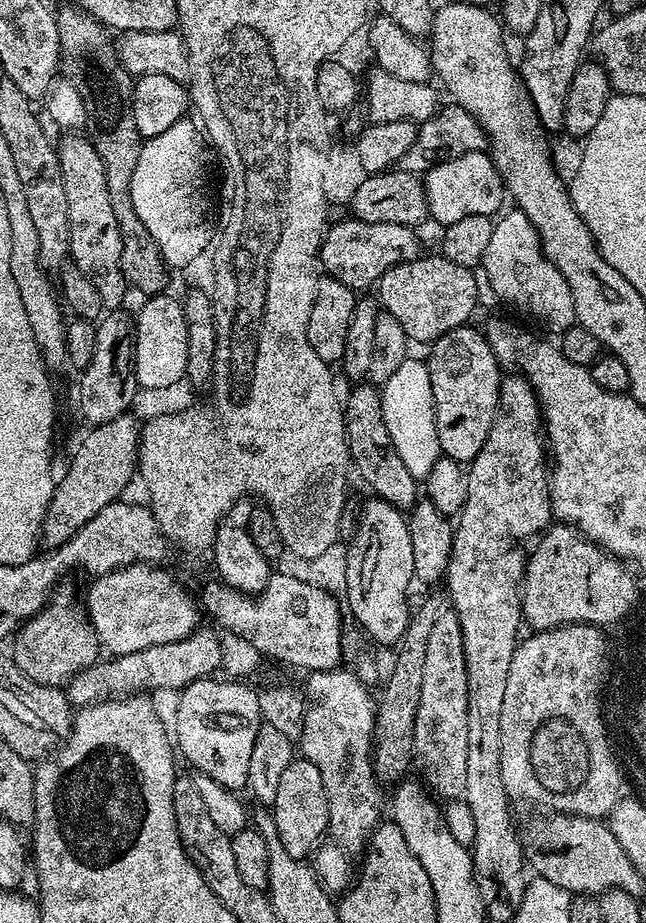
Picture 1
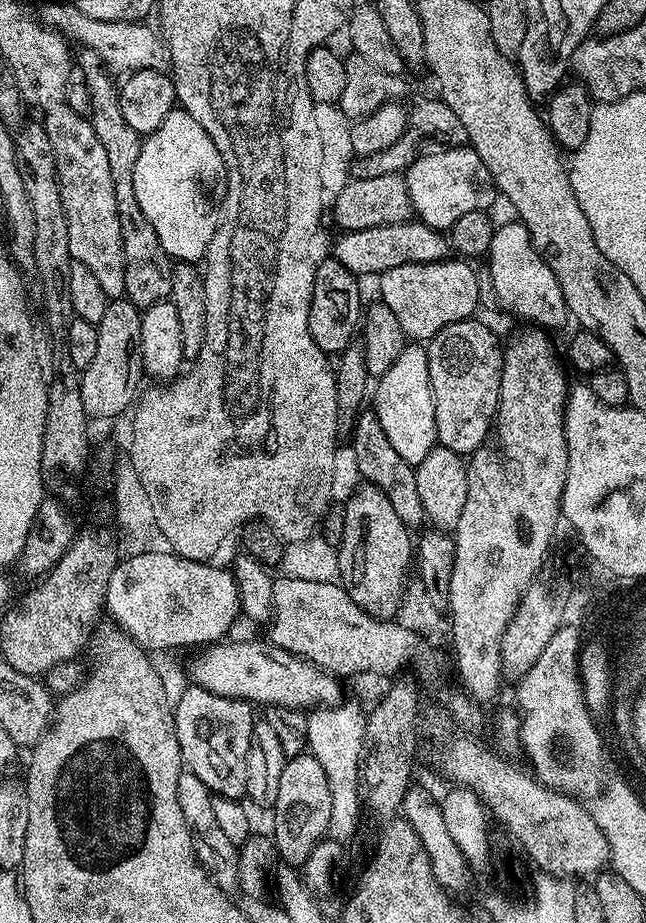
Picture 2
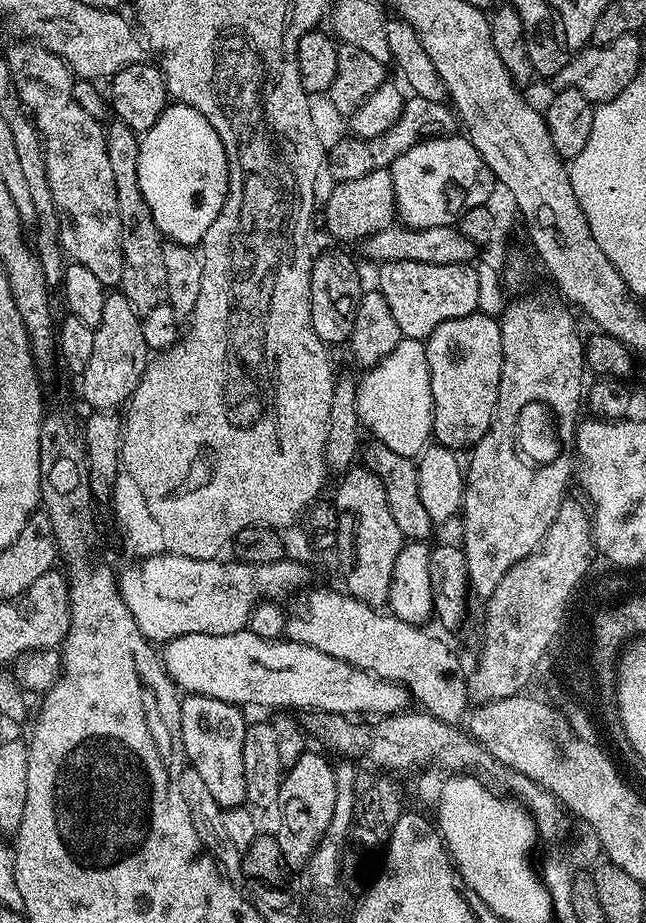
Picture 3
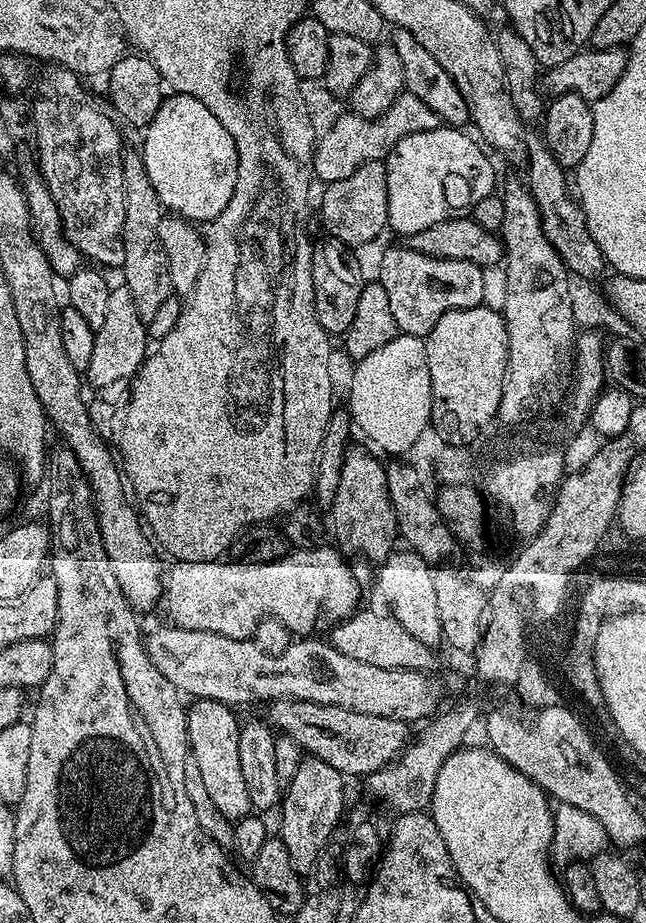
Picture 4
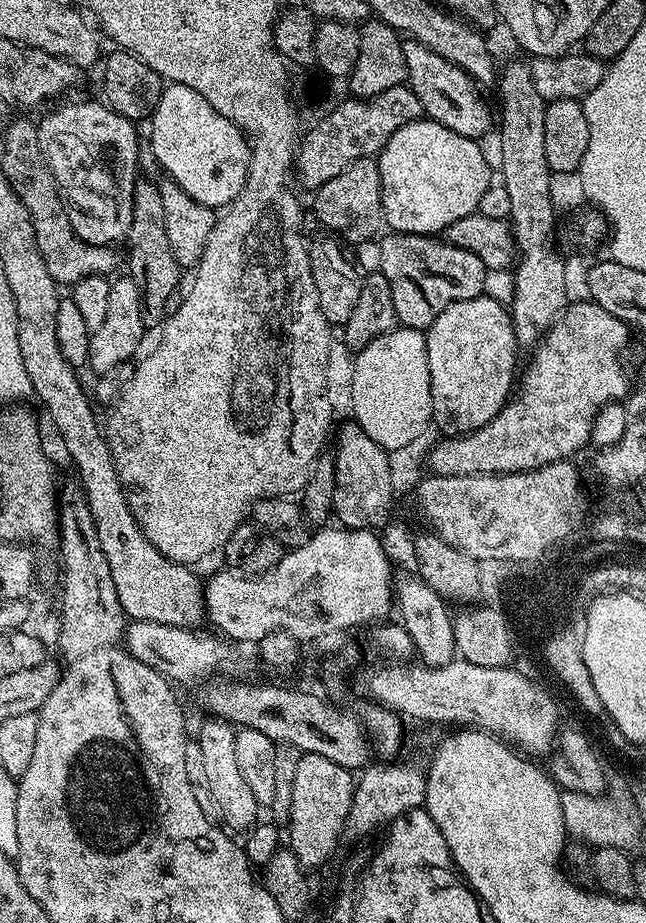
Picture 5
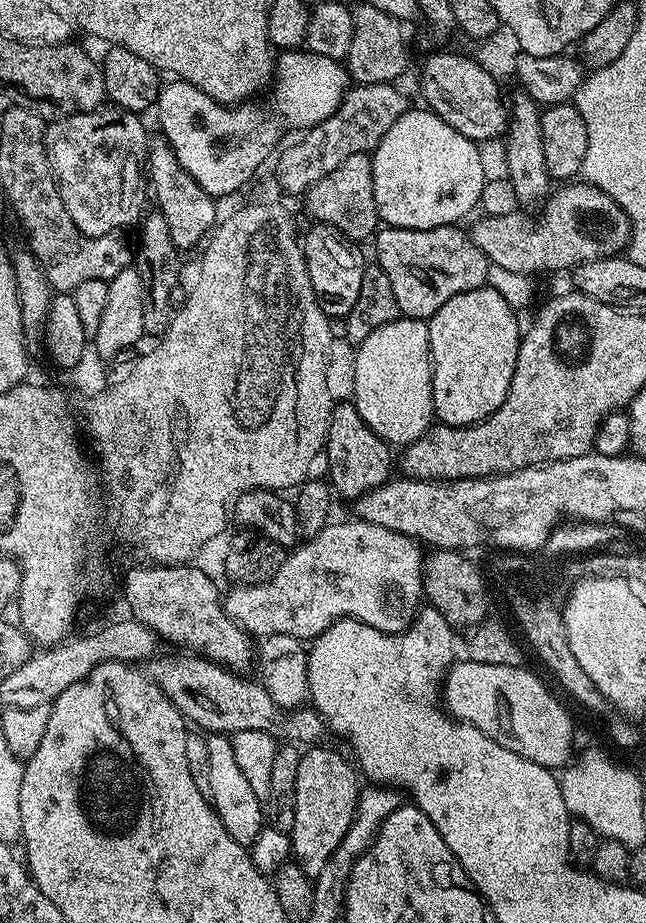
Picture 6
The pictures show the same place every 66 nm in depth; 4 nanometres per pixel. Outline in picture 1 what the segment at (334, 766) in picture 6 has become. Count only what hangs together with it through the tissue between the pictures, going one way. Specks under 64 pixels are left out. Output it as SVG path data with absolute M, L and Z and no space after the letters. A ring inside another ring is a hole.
M303 758L289 759L282 778L278 778L278 795L270 806L270 818L276 824L276 833L282 850L290 858L307 861L316 852L328 831L328 803L318 766Z

